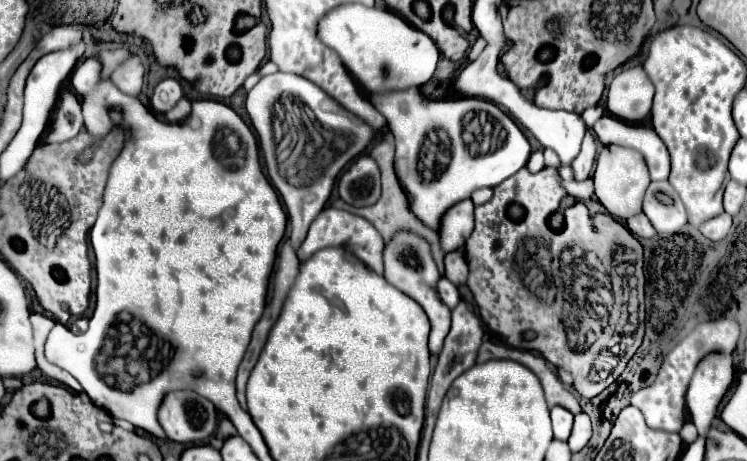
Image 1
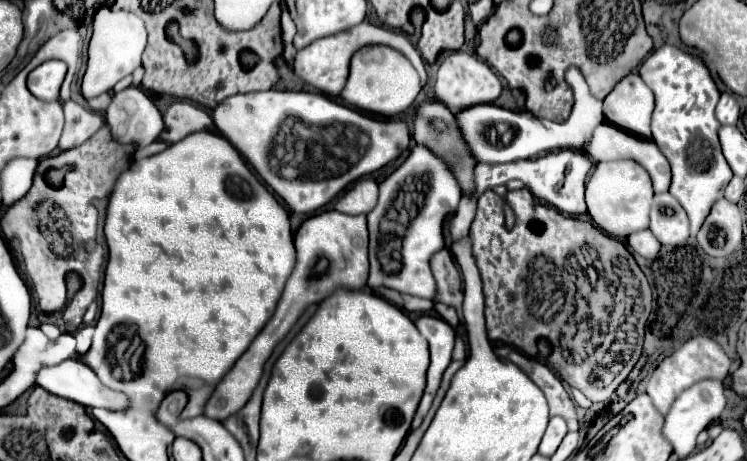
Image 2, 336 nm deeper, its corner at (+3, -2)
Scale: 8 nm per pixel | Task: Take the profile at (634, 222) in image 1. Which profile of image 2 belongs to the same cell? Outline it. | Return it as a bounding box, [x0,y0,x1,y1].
[627,230,661,260]

